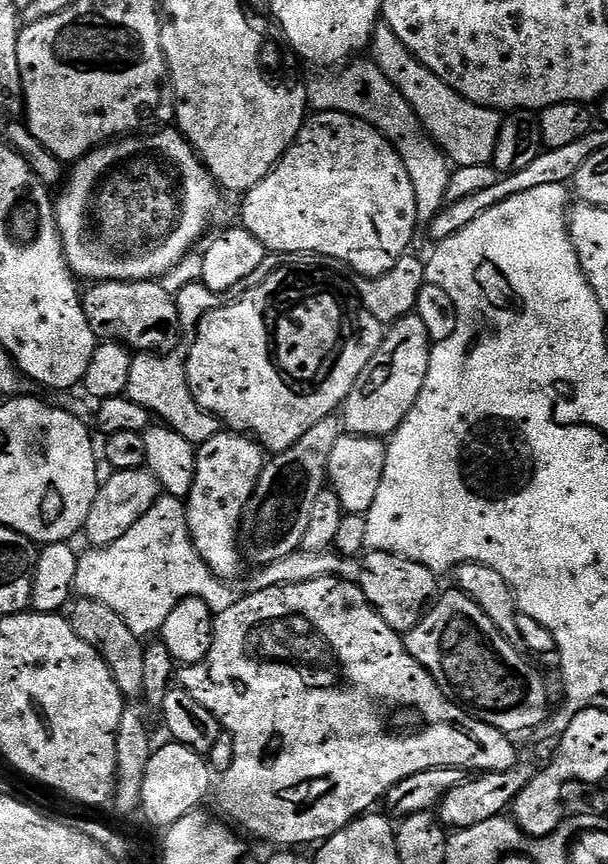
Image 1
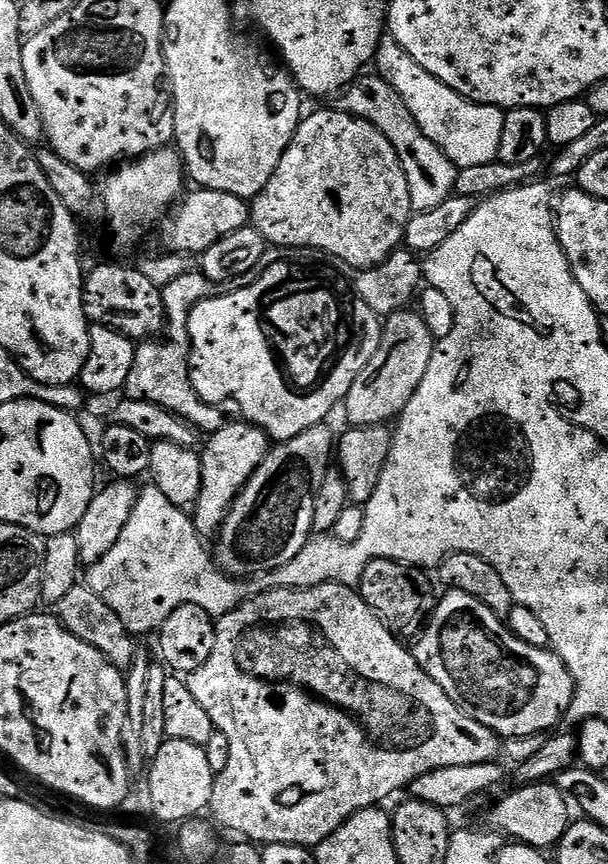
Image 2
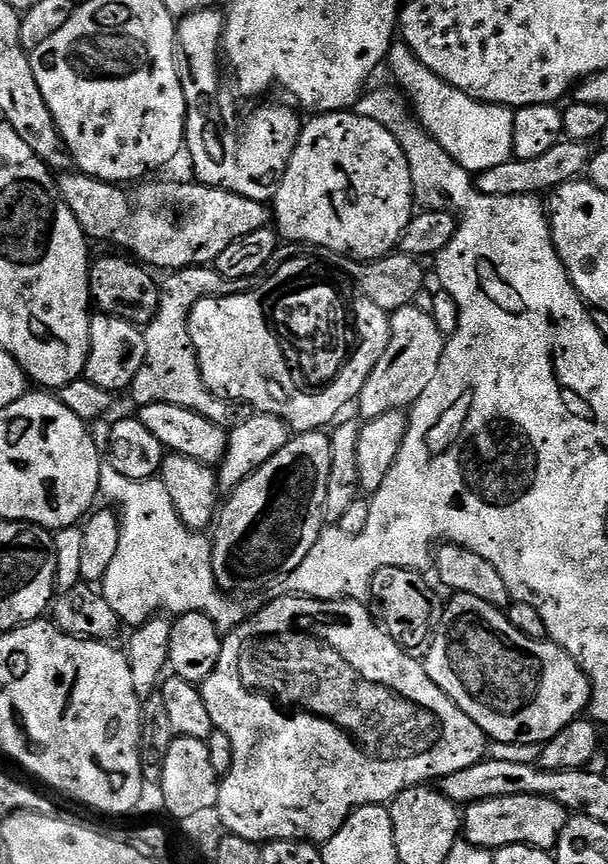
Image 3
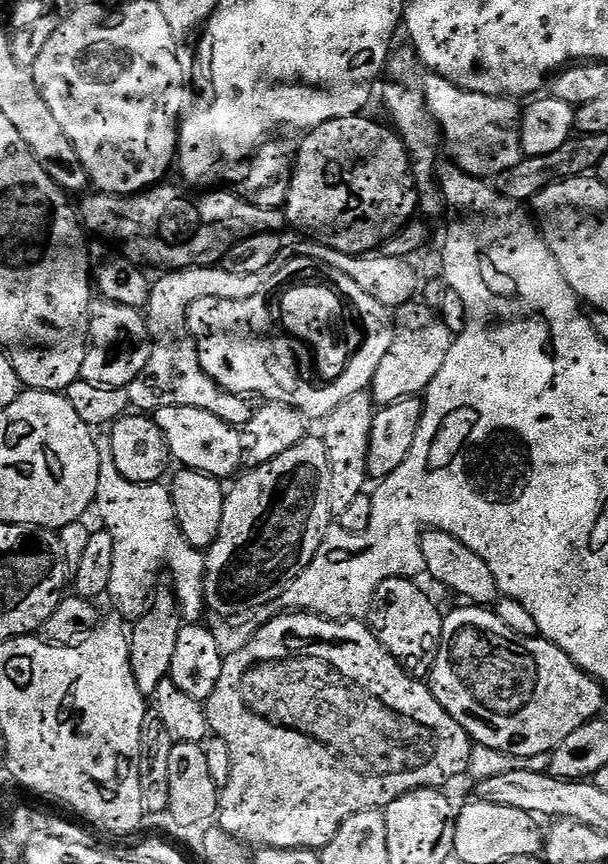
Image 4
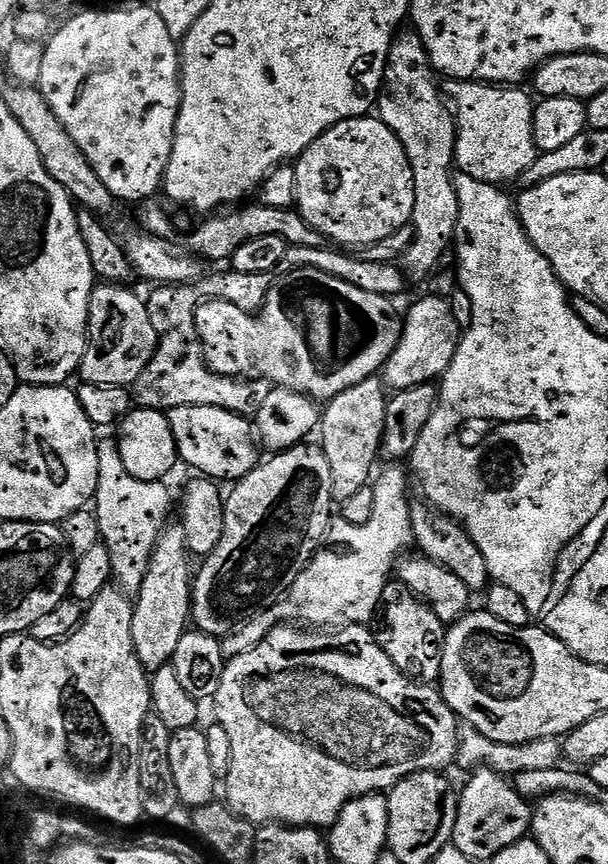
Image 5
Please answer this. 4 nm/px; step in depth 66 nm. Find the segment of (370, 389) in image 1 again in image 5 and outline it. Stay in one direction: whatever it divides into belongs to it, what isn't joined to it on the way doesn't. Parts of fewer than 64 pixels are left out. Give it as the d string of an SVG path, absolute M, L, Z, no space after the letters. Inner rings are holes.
M429 294L423 296L409 310L408 316L406 312L403 317L398 346L382 369L382 379L393 393L439 381L460 345L462 330L454 320L447 299Z

